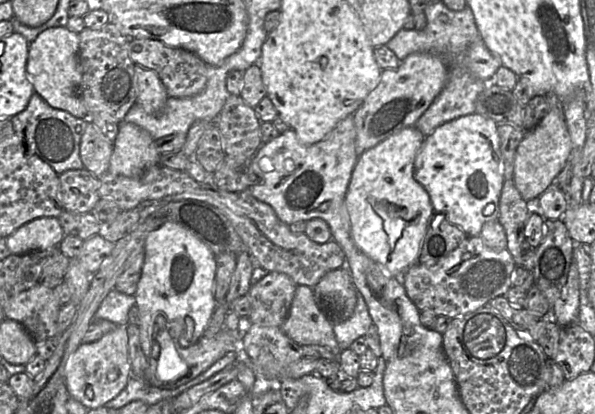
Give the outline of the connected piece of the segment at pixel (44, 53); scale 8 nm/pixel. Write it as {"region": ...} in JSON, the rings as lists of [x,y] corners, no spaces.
{"region":[[[66,26],[51,27],[41,32],[29,44],[26,71],[38,93],[50,106],[67,111],[77,118],[85,118],[86,106],[80,95],[81,68],[79,63],[79,35]]]}

